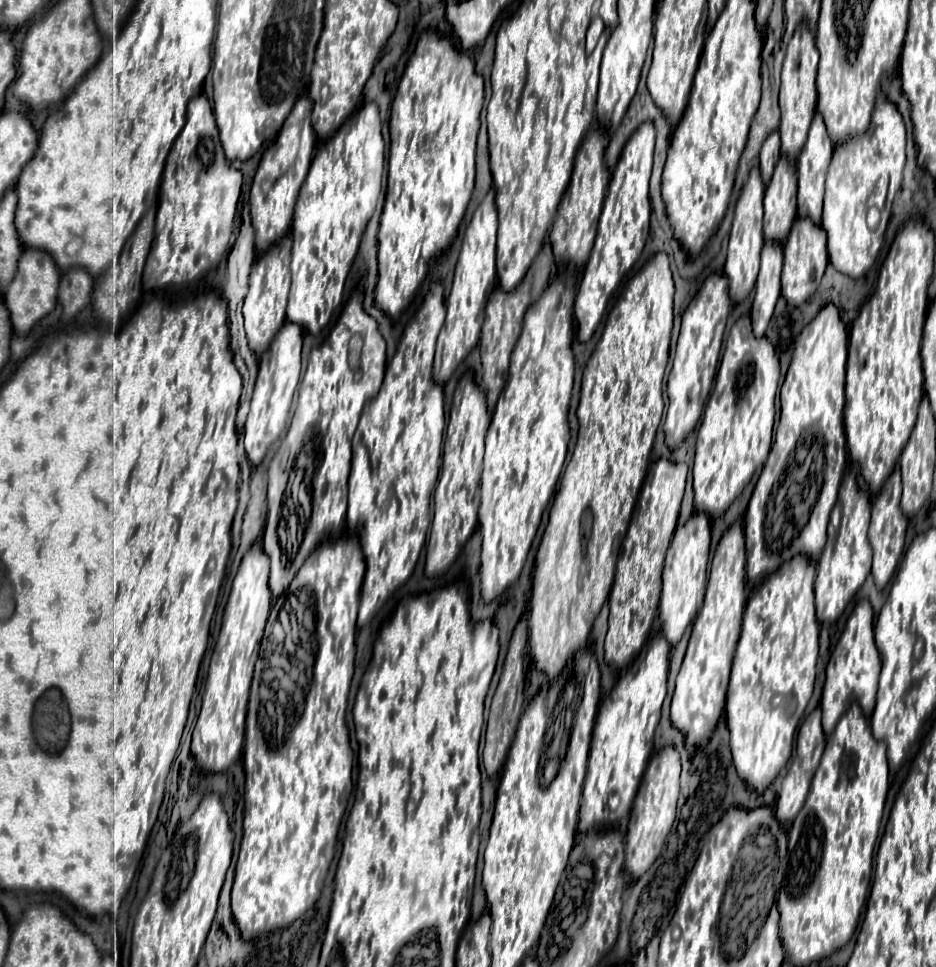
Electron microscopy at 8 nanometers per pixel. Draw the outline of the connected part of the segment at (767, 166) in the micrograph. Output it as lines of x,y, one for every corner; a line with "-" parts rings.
772,131
766,137
766,141
764,141
762,149
760,149
760,171
762,171
764,183
770,181
772,169
774,169
778,157
780,157
780,137
778,137
778,131

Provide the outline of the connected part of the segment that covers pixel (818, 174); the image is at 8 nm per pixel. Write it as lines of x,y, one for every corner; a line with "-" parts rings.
816,113
808,131
806,145
802,147
796,167
798,167
798,215
810,217
820,225
822,197
824,197
824,177
830,165
834,143
826,133
822,117

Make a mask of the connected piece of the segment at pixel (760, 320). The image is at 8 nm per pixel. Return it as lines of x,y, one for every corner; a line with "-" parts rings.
764,241
760,253
760,273
754,287
752,303
752,331
756,337
762,337
768,321
772,317
776,299
780,295
780,271
782,271
782,245
776,241

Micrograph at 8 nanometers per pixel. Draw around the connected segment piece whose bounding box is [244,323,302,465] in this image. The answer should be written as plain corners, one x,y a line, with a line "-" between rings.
284,323
282,329
274,335
270,347
260,357
260,371
250,403
250,413
246,419
246,437
244,447
252,465
258,465
268,447
280,437
288,411
292,405
292,397
300,379
300,351
302,351
302,329
296,323

